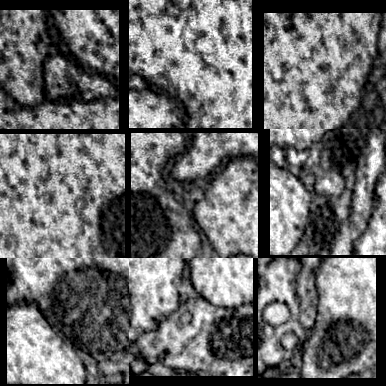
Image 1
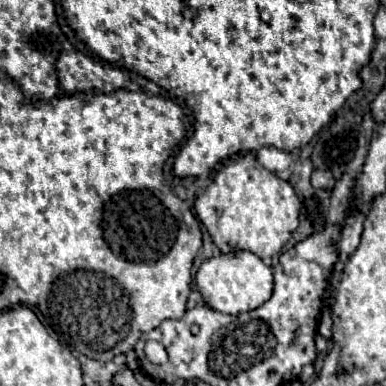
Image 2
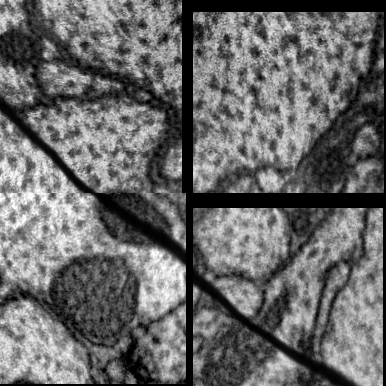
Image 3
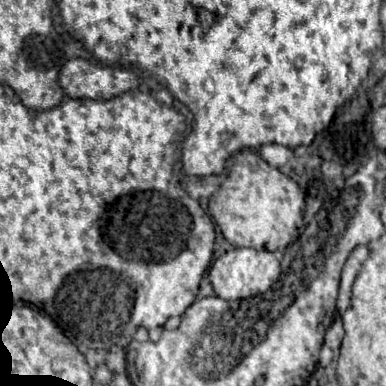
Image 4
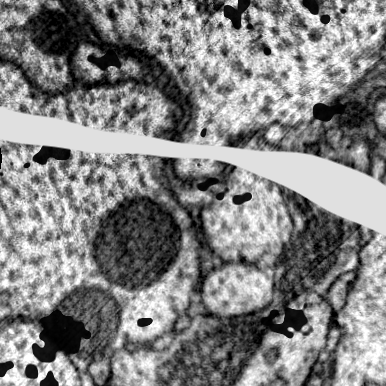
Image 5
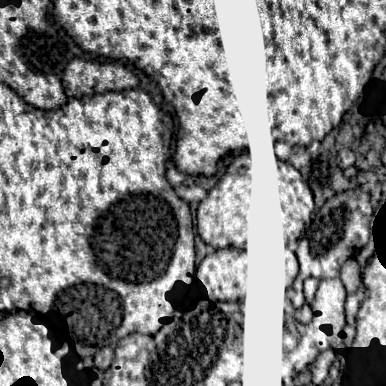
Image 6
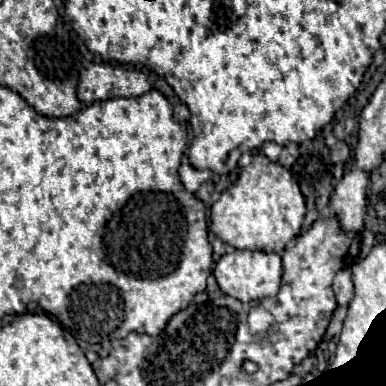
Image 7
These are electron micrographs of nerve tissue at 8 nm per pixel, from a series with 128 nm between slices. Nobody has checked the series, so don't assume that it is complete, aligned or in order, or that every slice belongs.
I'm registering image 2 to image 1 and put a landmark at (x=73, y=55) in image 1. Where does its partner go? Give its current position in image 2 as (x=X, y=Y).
(x=84, y=45)

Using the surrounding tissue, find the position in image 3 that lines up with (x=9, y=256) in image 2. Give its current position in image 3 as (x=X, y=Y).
(x=6, y=249)

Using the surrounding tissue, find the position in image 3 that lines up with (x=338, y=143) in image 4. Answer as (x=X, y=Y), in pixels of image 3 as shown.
(x=322, y=164)

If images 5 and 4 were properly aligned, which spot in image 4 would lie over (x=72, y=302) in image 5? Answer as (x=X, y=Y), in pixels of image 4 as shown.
(x=77, y=285)

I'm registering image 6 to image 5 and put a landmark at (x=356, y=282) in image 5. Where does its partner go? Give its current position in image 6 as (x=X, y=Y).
(x=370, y=258)

